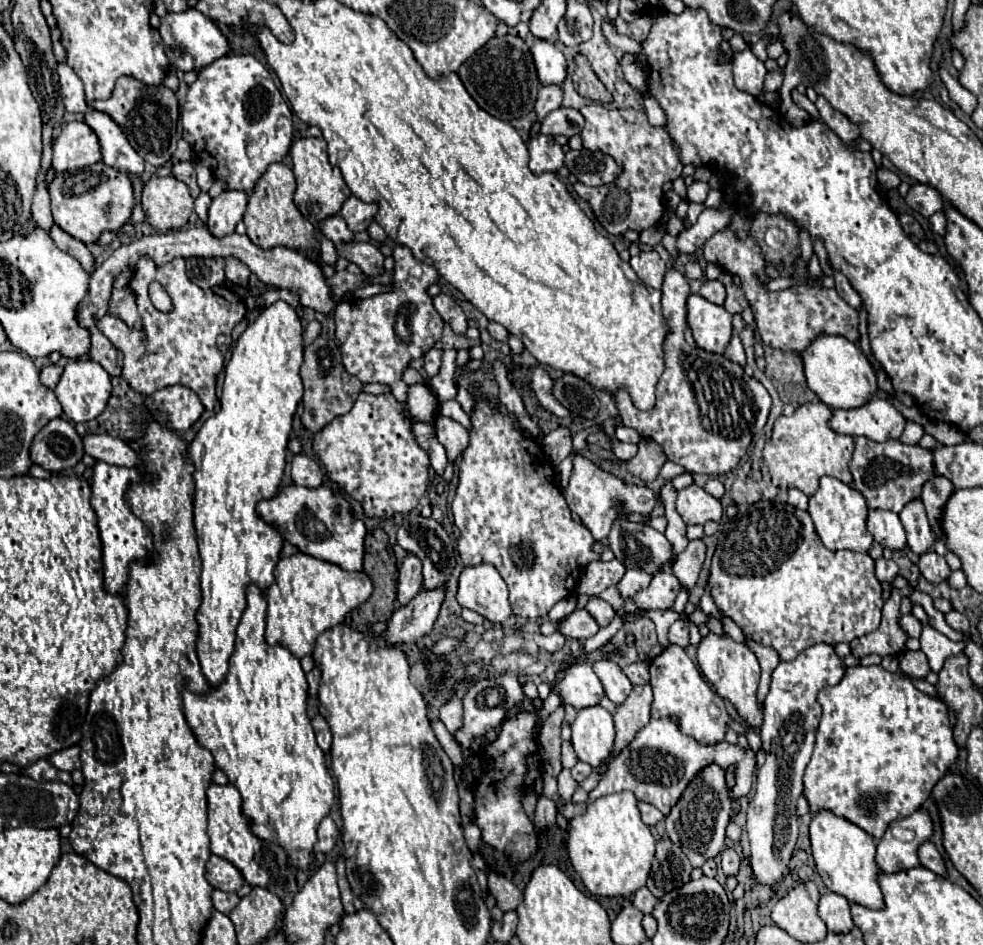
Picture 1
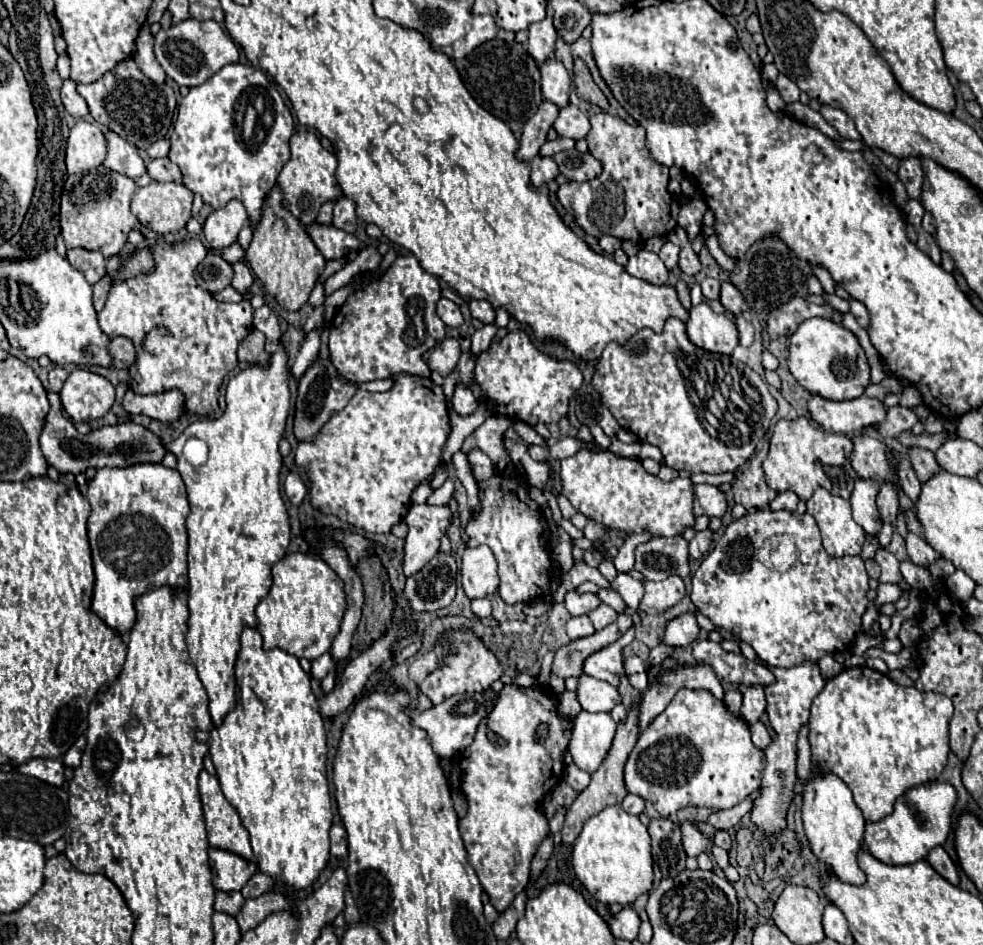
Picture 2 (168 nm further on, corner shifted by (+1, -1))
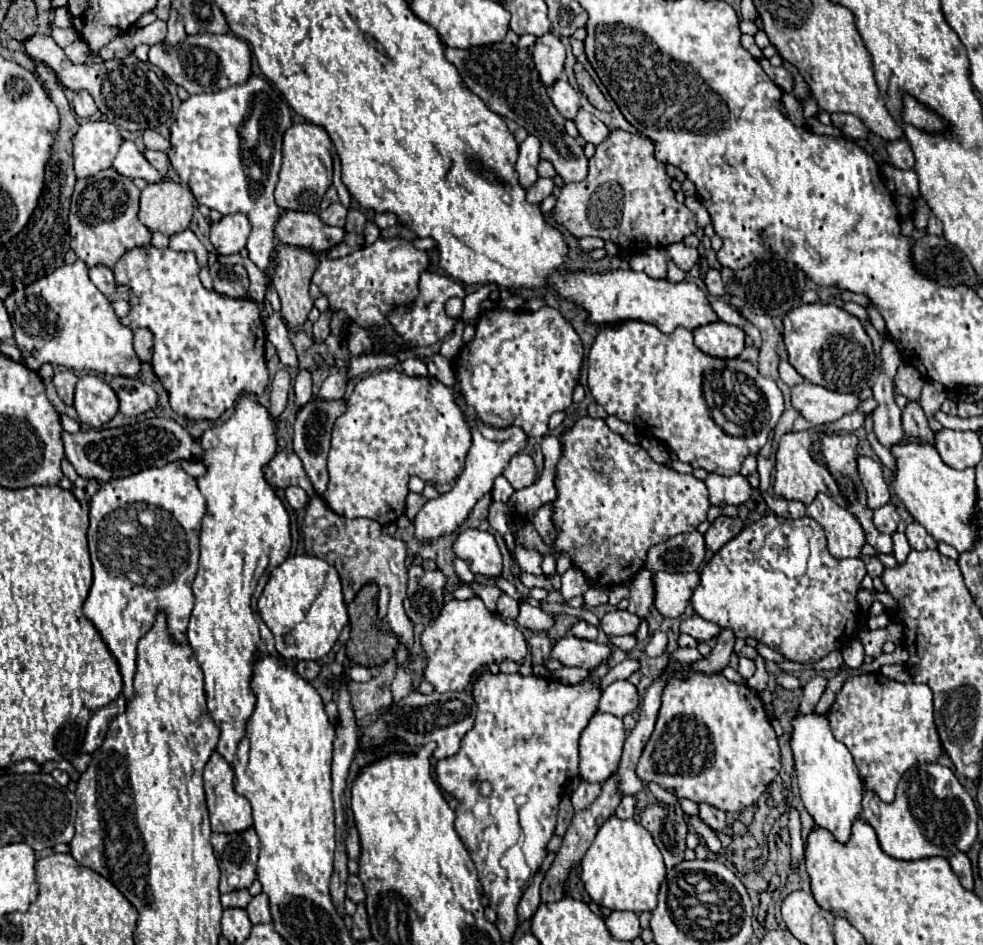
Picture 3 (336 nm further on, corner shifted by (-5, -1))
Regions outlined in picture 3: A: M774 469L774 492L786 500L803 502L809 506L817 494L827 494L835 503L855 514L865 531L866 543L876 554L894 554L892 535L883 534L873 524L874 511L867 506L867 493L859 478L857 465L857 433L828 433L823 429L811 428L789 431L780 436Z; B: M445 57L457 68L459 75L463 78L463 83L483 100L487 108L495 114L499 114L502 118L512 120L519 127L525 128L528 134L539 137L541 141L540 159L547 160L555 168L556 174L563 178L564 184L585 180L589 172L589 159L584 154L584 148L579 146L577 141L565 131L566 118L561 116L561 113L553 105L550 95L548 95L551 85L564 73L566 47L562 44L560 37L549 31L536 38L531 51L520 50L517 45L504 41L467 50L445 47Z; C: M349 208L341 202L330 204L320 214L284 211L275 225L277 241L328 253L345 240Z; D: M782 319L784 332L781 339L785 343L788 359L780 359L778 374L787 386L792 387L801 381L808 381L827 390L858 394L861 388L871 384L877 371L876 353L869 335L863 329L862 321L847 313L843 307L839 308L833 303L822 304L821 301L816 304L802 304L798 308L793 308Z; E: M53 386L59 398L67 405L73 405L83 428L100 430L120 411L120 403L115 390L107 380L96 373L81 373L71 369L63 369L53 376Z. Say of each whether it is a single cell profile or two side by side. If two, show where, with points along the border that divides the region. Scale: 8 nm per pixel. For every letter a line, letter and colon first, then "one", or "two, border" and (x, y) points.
A: one
B: two, border (531, 51), (538, 76), (548, 88)
C: two, border (318, 214), (326, 223), (343, 228)
D: two, border (788, 359), (790, 365), (804, 380)
E: two, border (79, 374), (74, 385), (73, 404)

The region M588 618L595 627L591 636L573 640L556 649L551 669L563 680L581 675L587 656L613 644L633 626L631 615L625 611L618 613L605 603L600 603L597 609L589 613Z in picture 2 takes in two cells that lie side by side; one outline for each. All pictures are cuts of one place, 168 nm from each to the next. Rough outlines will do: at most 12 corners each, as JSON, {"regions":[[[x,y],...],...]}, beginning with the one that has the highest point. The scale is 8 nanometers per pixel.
{"regions":[[[600,603],[589,613],[595,631],[617,621],[618,612]],[[631,615],[556,649],[552,672],[563,680],[582,673],[587,656],[613,644]]]}

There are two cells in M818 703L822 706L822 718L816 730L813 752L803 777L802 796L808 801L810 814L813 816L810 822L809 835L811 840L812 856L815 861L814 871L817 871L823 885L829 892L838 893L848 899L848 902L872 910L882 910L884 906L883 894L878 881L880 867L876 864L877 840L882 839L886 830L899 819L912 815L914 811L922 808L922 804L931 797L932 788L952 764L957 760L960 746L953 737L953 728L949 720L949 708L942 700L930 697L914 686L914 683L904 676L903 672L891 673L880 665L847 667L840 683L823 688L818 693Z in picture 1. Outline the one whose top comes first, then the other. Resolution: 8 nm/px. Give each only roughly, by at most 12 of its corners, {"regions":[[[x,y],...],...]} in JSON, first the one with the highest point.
{"regions":[[[903,672],[823,688],[802,796],[880,840],[957,760]],[[830,811],[810,822],[823,885],[882,910],[877,840]]]}

